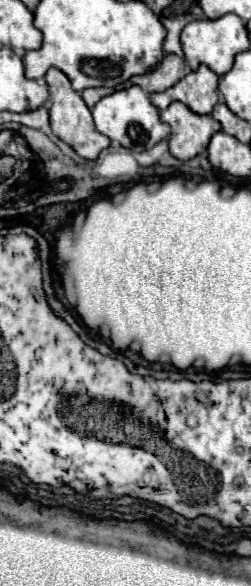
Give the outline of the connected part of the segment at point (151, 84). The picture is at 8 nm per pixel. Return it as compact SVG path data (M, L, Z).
M166 54L164 60L148 74L142 74L142 76L136 76L132 78L132 84L140 86L144 92L148 94L154 94L154 92L162 92L170 86L174 86L180 78L186 76L184 72L184 60L178 58L176 54Z

